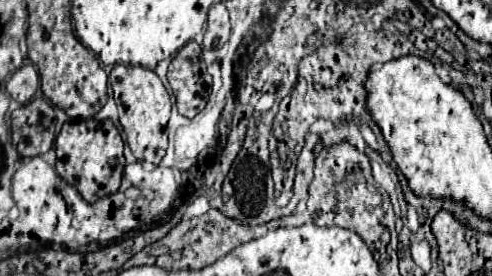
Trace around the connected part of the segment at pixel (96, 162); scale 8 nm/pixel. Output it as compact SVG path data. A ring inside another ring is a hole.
M77 120L63 124L57 140L55 140L55 152L57 152L57 174L65 178L71 186L79 190L79 194L89 202L97 202L99 198L111 196L121 186L121 176L125 168L125 156L123 156L123 140L115 124L107 120Z

